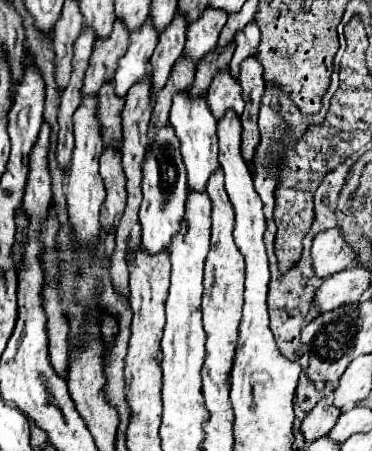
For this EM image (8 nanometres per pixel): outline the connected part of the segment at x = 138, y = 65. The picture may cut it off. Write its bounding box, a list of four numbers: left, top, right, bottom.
[115,20,157,98]

